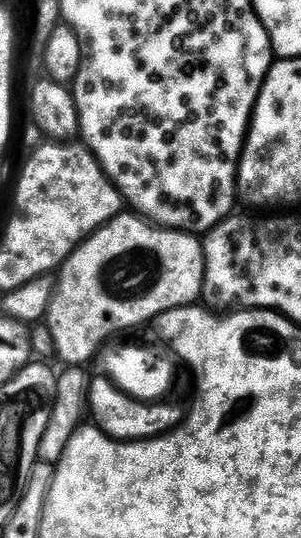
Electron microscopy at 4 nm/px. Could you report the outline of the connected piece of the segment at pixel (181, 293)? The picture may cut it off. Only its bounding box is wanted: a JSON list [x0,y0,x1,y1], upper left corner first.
[45,214,203,366]

